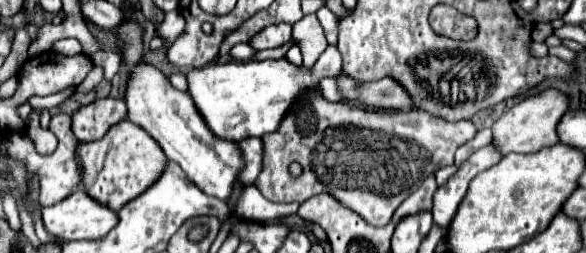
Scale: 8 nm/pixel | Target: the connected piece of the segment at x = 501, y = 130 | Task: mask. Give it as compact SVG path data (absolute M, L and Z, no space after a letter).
M548 89L540 95L528 97L522 103L514 105L510 111L506 111L492 125L492 145L496 145L502 157L508 153L536 153L544 147L552 147L558 143L556 125L566 111L568 111L568 97L556 89Z

